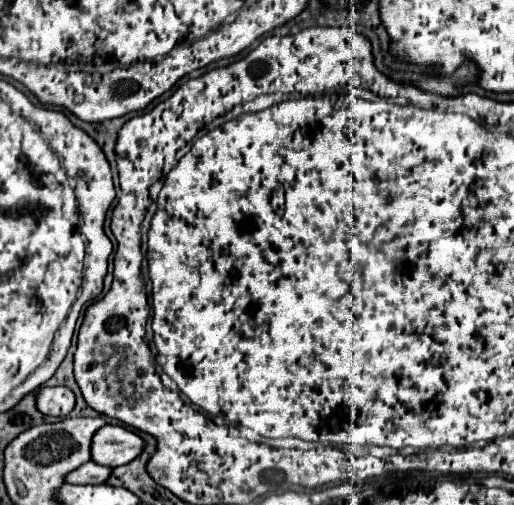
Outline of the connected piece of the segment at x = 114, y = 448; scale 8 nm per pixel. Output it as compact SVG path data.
M106 424L92 438L94 462L108 468L116 468L132 462L142 452L142 448L144 448L144 440L132 430L118 424Z

